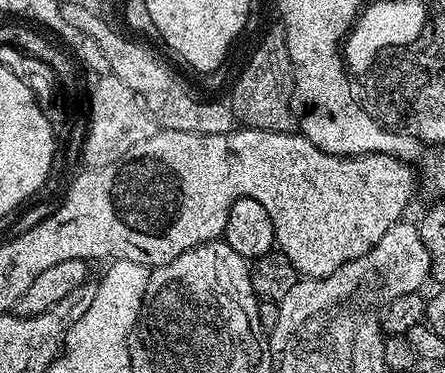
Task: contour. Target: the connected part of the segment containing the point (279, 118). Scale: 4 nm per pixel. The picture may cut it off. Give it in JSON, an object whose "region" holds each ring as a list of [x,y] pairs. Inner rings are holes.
{"region":[[[283,29],[263,35],[257,42],[260,43],[257,44],[256,51],[249,56],[244,71],[237,76],[236,83],[232,86],[232,112],[237,123],[247,129],[291,134],[297,129],[296,117],[292,111],[294,72]]]}

